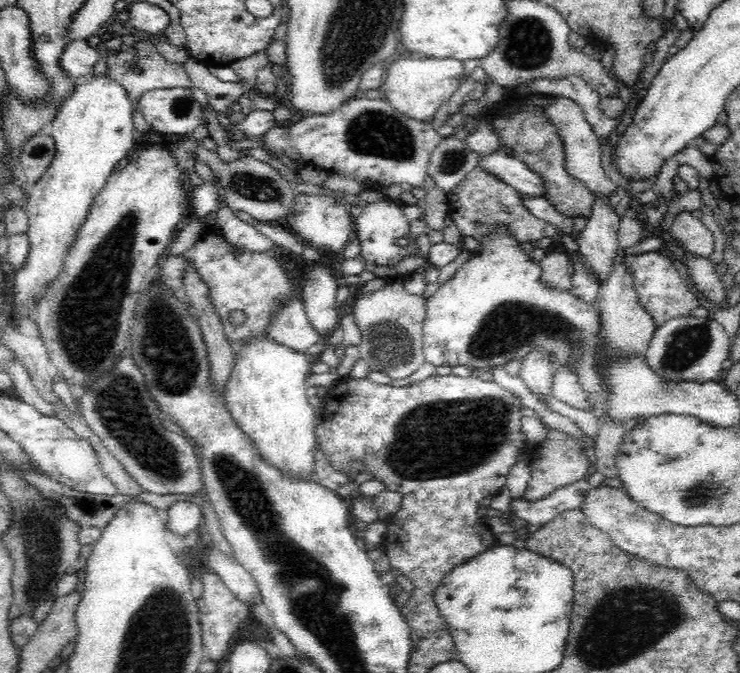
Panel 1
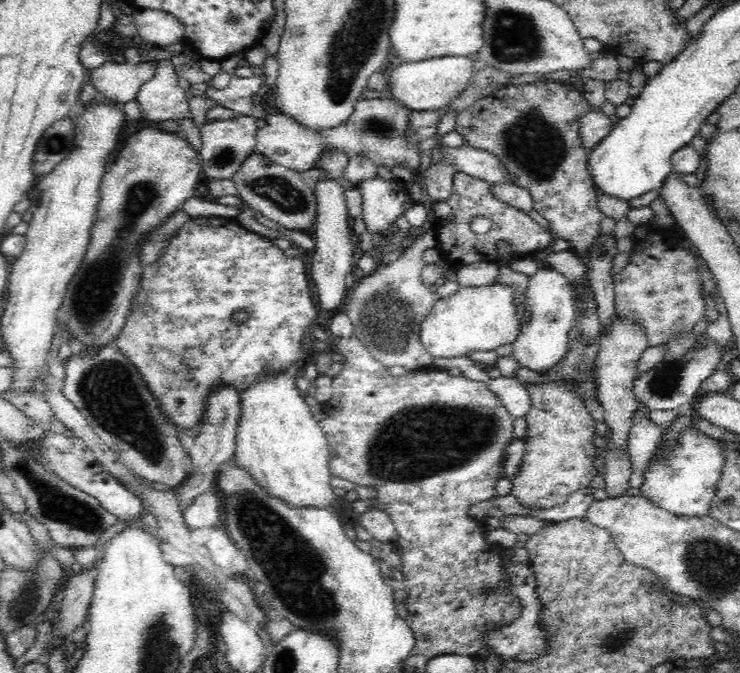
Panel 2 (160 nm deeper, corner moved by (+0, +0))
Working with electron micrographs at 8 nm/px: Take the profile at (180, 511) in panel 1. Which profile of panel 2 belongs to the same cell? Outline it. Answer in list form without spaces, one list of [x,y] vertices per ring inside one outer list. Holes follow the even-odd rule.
[[[212,488],[210,492],[197,496],[194,502],[185,508],[183,515],[190,530],[201,529],[206,531],[212,526],[219,525],[223,519],[218,490]]]

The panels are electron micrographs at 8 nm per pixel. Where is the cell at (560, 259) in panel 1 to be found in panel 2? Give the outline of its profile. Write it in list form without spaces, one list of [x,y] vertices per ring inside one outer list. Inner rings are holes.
[[[541,265],[534,276],[529,278],[525,290],[525,322],[512,343],[512,356],[523,366],[534,372],[548,370],[560,363],[569,350],[570,330],[575,326],[575,296],[571,282],[554,269]]]

